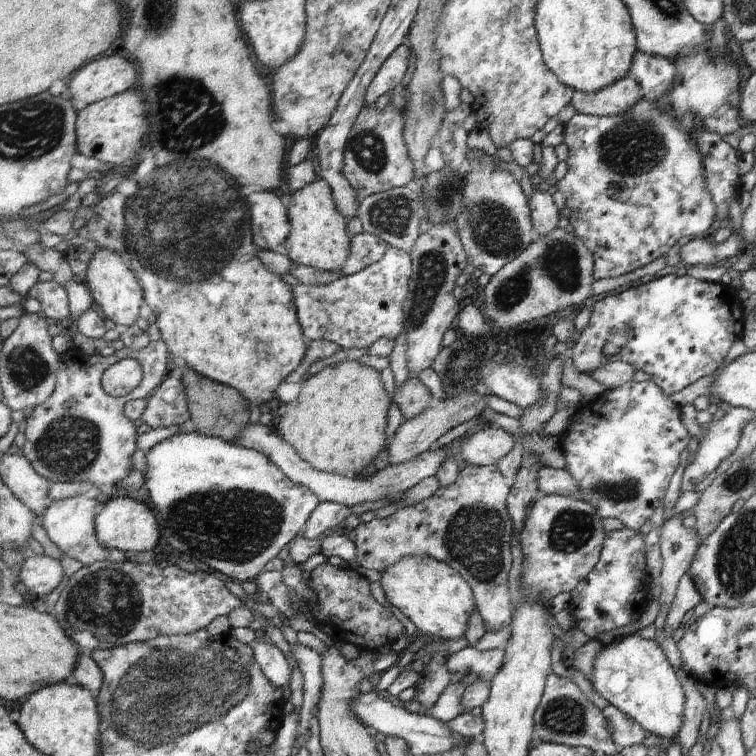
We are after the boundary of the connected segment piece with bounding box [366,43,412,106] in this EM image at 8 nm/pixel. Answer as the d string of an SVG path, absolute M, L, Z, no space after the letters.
M405 43L390 56L382 67L381 72L378 73L373 85L369 88L368 96L366 96L366 105L376 106L382 96L395 92L396 88L406 84L406 76L410 72L408 62L410 62L411 51L408 43Z

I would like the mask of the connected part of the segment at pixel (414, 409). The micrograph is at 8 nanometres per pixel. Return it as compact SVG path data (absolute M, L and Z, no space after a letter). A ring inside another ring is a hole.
M411 377L402 388L396 387L393 400L406 420L412 420L418 418L426 408L432 408L434 394L420 378Z

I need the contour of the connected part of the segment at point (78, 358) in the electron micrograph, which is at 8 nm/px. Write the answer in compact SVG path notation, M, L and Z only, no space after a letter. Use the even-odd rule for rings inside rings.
M163 338L152 341L141 351L124 348L110 357L71 348L62 355L56 392L28 417L24 454L52 483L92 482L97 487L95 496L104 503L118 496L135 469L134 454L138 450L138 427L126 414L126 406L136 399L149 399L162 386L172 370L172 357L169 344ZM128 358L138 360L144 367L143 383L126 396L110 396L104 390L104 376L111 366Z

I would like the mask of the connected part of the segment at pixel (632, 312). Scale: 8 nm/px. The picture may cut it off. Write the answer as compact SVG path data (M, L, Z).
M674 273L646 284L633 285L615 296L598 298L588 326L571 351L576 370L588 375L598 370L598 366L606 362L605 346L618 339L622 345L615 360L656 378L662 392L672 396L698 378L712 374L722 364L731 344L741 338L745 318L742 308L739 292L733 286L726 287L720 282L701 281L686 274L678 276Z

